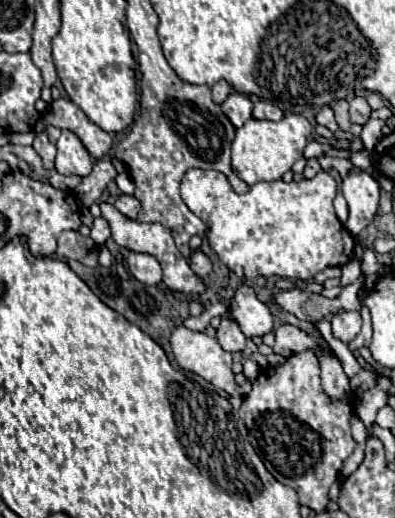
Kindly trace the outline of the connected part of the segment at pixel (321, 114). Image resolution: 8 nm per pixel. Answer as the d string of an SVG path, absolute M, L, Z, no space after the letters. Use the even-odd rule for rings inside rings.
M321 106L319 112L317 112L317 116L315 116L315 120L317 120L317 124L329 128L331 132L337 132L337 130L339 130L339 128L337 128L337 122L335 122L335 118L333 118L333 110L331 110L329 106Z

